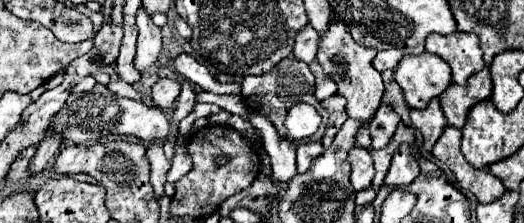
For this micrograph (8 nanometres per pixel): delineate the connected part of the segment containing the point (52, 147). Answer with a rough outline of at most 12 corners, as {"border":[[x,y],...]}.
{"border":[[62,136],[44,138],[32,158],[34,178],[58,152]]}

